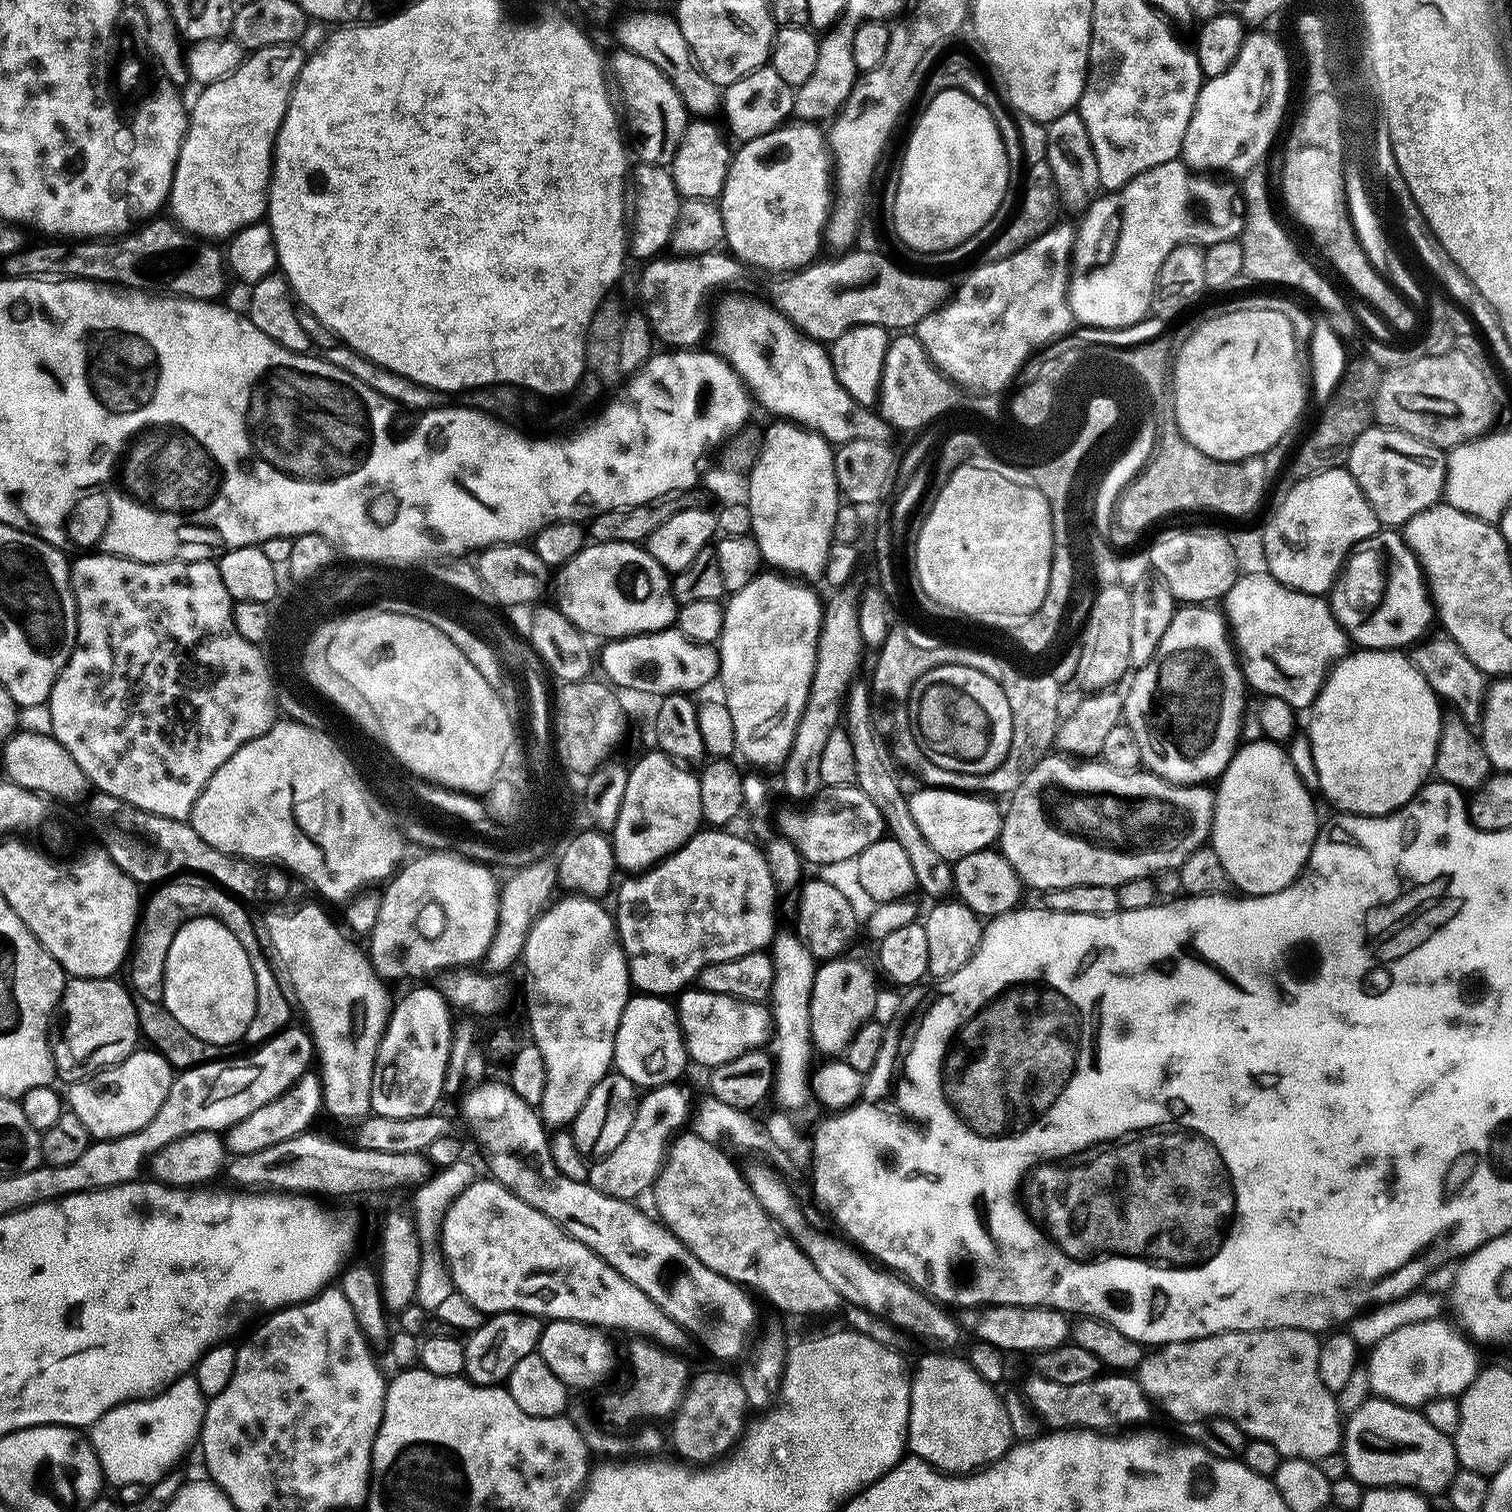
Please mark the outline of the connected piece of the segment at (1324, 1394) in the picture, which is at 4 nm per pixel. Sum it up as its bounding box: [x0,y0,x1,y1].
[1138,1328,1342,1462]

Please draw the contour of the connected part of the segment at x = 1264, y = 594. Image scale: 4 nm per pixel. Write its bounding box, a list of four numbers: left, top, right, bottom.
[1222,571,1350,710]

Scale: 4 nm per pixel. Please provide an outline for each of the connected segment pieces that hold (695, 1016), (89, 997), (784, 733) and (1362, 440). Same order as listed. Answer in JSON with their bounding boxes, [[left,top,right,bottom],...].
[[678,990,773,1070],[51,978,142,1082],[718,574,822,769],[1346,426,1448,526]]

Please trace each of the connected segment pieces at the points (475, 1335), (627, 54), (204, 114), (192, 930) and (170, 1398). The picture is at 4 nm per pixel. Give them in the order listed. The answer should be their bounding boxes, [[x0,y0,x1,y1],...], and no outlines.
[[463,1312,541,1385],[610,50,690,165],[170,44,305,242],[162,916,256,1044],[90,1374,206,1486]]

